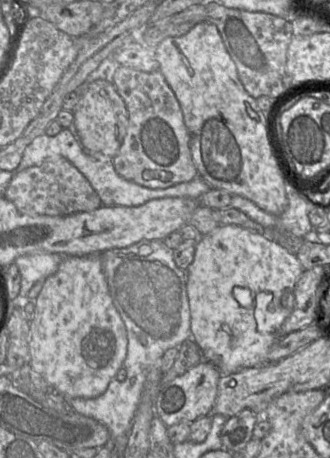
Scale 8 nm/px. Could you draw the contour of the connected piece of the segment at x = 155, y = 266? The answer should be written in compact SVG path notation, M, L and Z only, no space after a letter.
M141 240L126 248L112 248L100 253L100 258L113 304L127 331L127 354L123 363L127 377L123 382L114 377L106 391L96 398L65 398L75 412L105 425L111 439L123 434L129 438L150 368L161 360L166 350L179 347L192 337L187 272L176 265L173 250L160 240Z

